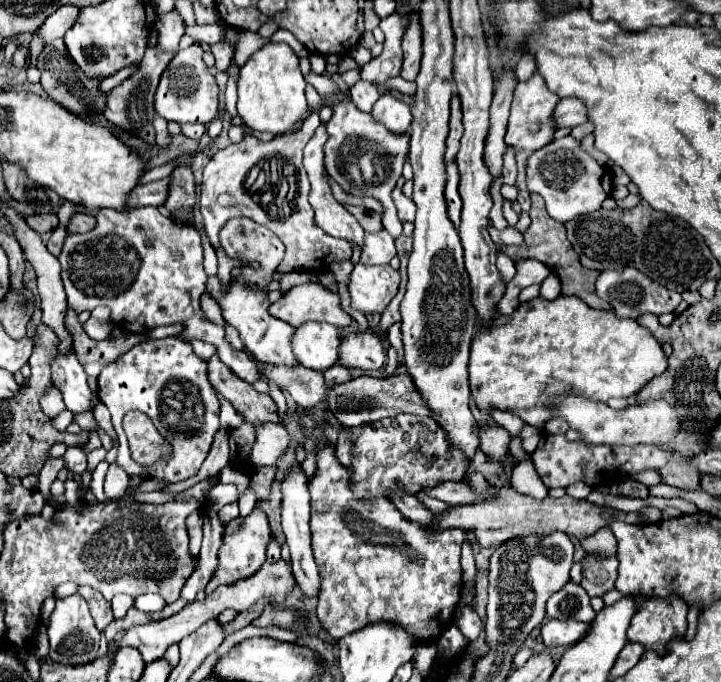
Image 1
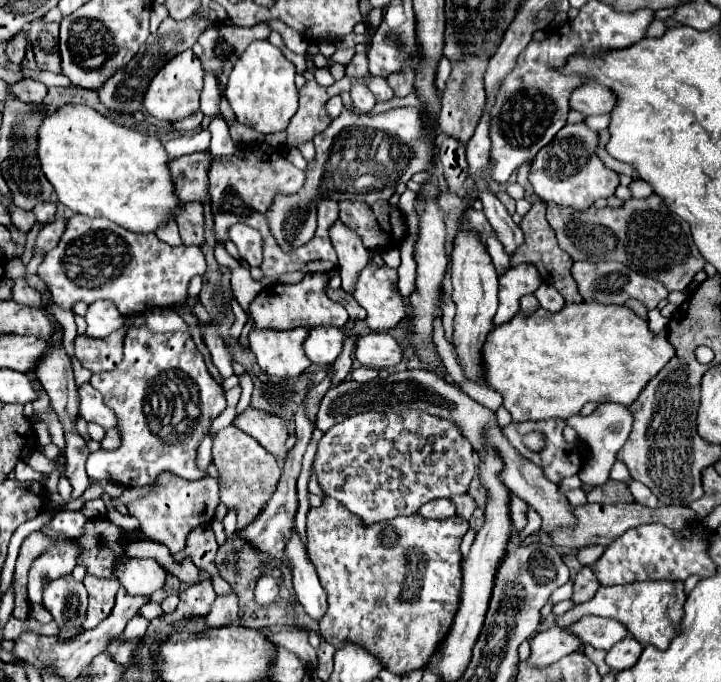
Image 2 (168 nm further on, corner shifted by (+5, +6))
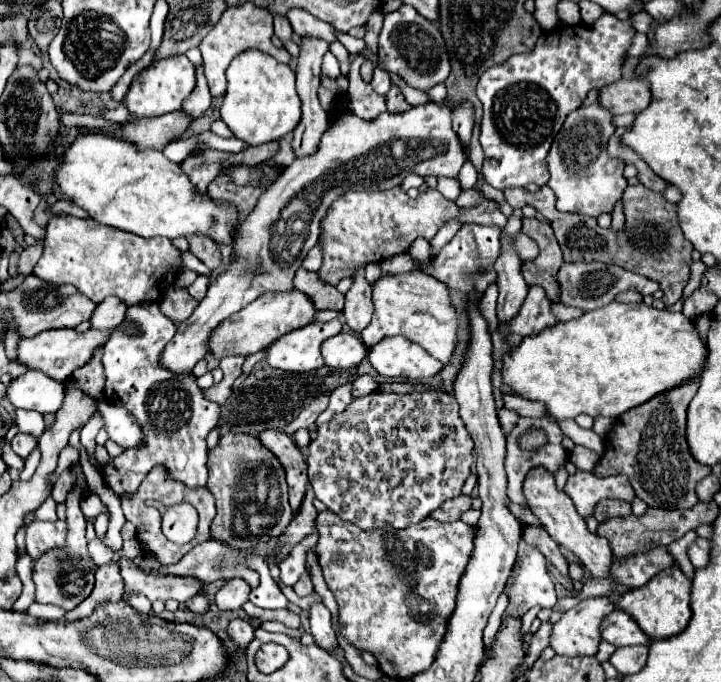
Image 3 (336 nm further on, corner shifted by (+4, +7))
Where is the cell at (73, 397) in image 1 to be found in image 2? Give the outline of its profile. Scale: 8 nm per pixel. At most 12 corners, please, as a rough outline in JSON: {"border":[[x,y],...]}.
{"border":[[90,383],[76,387],[78,415],[104,429],[116,427],[114,413]]}

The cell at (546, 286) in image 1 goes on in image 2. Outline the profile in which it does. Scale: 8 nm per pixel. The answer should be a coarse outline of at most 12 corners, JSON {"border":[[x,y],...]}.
{"border":[[544,283],[534,295],[546,311],[560,311],[562,295]]}

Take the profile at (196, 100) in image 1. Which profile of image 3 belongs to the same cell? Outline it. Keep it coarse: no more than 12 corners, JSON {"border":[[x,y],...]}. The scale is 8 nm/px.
{"border":[[187,56],[161,58],[133,78],[131,116],[179,110],[195,88]]}

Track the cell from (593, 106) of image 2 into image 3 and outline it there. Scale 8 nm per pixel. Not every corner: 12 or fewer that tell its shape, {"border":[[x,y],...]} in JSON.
{"border":[[621,78],[599,90],[599,104],[613,114],[645,110],[651,86]]}

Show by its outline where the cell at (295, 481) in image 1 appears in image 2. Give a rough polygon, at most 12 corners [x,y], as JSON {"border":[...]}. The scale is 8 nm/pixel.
{"border":[[296,529],[284,547],[300,605],[318,621],[326,593]]}

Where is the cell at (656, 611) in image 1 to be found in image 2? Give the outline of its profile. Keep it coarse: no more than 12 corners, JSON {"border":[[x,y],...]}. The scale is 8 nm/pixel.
{"border":[[682,581],[600,587],[558,617],[622,621],[642,645],[666,649],[680,627]]}

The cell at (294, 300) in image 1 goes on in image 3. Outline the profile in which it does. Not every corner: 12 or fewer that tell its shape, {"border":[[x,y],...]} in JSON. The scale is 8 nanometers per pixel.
{"border":[[299,290],[267,292],[225,318],[209,352],[249,356],[315,316]]}

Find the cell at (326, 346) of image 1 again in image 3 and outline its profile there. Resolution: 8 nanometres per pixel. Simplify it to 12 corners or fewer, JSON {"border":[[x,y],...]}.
{"border":[[341,332],[323,342],[327,366],[357,368],[369,348]]}

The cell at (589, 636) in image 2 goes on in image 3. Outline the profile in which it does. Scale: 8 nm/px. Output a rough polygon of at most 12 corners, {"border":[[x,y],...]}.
{"border":[[623,610],[603,620],[601,636],[613,646],[649,644]]}

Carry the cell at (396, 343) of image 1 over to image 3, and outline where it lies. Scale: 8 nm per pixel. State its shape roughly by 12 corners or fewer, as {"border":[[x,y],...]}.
{"border":[[369,375],[353,383],[354,398],[365,396],[379,384]]}

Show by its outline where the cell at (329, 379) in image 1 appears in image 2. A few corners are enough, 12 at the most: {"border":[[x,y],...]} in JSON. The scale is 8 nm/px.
{"border":[[294,415],[296,445],[282,463],[278,487],[240,535],[286,565],[284,545],[298,507],[302,455],[316,429]]}

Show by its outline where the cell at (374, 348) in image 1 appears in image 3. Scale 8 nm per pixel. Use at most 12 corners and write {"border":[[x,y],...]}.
{"border":[[405,336],[371,346],[385,378],[425,380],[443,368]]}

